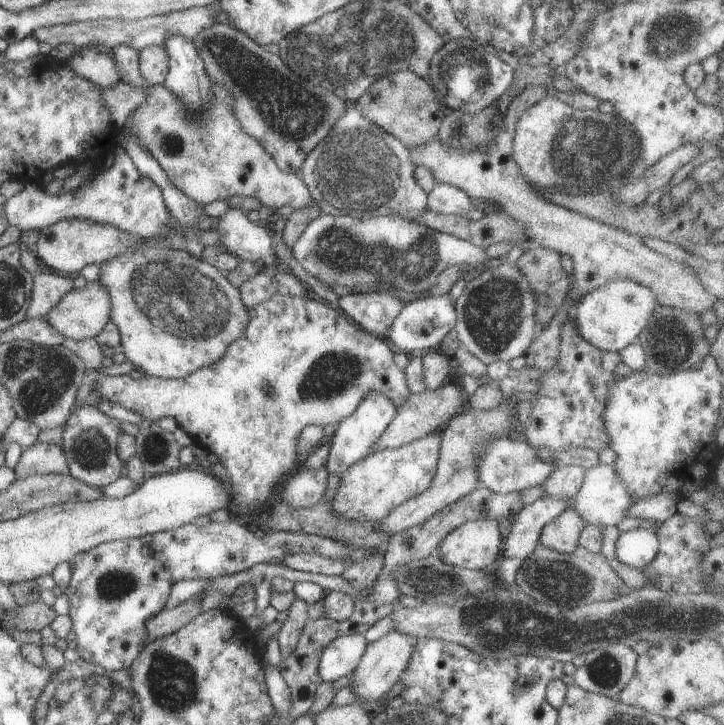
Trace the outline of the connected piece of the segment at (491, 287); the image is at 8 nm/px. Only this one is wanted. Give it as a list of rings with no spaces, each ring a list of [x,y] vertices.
[[[513,264],[483,267],[483,273],[469,280],[454,303],[454,330],[464,350],[487,366],[496,361],[510,361],[524,356],[537,336],[534,294]]]

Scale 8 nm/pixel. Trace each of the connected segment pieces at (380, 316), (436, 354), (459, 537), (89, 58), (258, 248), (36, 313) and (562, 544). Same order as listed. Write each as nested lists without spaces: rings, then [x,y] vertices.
[[[379,288],[365,294],[351,292],[339,297],[333,306],[343,311],[343,314],[363,331],[382,337],[404,306],[404,303],[388,291]]]
[[[442,348],[435,351],[422,352],[421,381],[426,391],[436,390],[446,383],[453,372],[454,364],[447,351]]]
[[[494,519],[465,522],[450,531],[434,554],[446,564],[463,569],[489,569],[503,550]]]
[[[81,49],[78,54],[63,61],[63,64],[101,89],[109,89],[119,82],[114,62],[96,49]]]
[[[230,209],[221,217],[217,218],[218,224],[213,231],[220,236],[219,243],[225,246],[227,250],[234,254],[241,261],[267,261],[274,258],[272,244],[272,236],[269,229],[256,226],[254,222],[247,219],[246,214],[238,209]]]
[[[33,274],[32,292],[24,319],[35,319],[49,313],[57,302],[68,294],[72,288],[72,277],[57,276],[57,274]]]
[[[573,508],[563,510],[540,531],[538,544],[545,549],[569,555],[578,546],[577,538],[586,526]]]

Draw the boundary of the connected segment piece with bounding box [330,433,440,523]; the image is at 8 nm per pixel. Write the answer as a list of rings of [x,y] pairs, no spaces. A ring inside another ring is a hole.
[[[432,433],[408,444],[370,453],[339,478],[339,488],[330,509],[334,516],[359,523],[379,522],[393,508],[424,492],[434,479],[439,459],[440,438]]]

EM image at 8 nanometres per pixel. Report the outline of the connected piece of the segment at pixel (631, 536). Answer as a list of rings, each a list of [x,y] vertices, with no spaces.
[[[633,528],[620,532],[614,544],[616,559],[625,566],[643,568],[649,564],[658,551],[655,531],[647,528]]]

